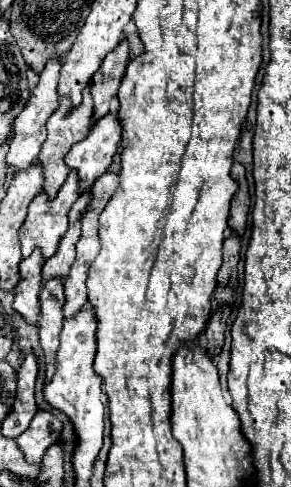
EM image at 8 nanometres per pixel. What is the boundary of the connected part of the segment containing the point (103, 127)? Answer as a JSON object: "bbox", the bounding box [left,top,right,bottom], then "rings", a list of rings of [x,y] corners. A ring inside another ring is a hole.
{"bbox":[66,112,122,194],"rings":[[[110,112],[94,124],[88,138],[74,144],[72,150],[66,154],[66,166],[78,172],[80,194],[92,190],[94,182],[104,172],[108,172],[112,158],[118,152],[120,138],[122,134],[118,124],[118,112]]]}

